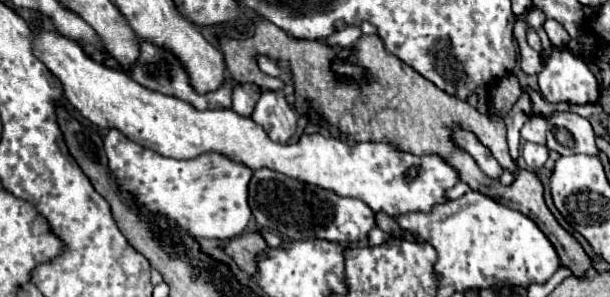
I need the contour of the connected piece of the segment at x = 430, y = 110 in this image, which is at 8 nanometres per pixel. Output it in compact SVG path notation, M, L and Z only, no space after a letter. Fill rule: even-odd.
M261 21L255 27L255 37L237 41L237 39L221 39L221 51L225 55L225 63L229 69L229 77L233 77L237 83L255 83L261 89L271 89L271 91L281 91L285 83L281 79L273 79L271 75L265 75L257 67L257 59L253 55L273 55L273 59L281 59L289 71L293 71L293 89L295 89L295 99L301 97L301 103L295 103L297 109L305 105L307 99L315 99L323 111L323 117L339 129L341 137L347 139L349 143L361 143L361 141L375 141L375 143L391 143L399 151L409 151L413 155L441 155L457 173L463 183L467 183L473 191L479 191L497 203L521 211L529 219L545 231L545 237L553 243L561 267L569 267L573 275L587 275L589 269L593 269L591 257L581 249L581 245L571 237L551 215L543 201L543 185L537 179L535 173L521 169L509 155L507 147L507 131L505 123L497 115L487 115L479 113L475 107L471 107L467 101L461 101L453 95L447 95L445 91L437 89L433 83L429 83L425 77L421 77L415 71L415 83L413 83L413 69L409 65L403 65L401 59L395 55L387 53L383 47L383 41L379 35L363 35L353 49L357 51L351 61L363 65L369 69L373 75L371 85L357 85L357 83L341 83L337 77L331 73L329 63L335 57L335 49L323 45L321 41L305 41L305 39L293 39L285 31L281 31L277 25L269 21ZM453 127L461 127L463 131L471 131L477 135L477 139L489 147L491 155L501 163L505 171L513 173L513 183L503 185L499 179L489 179L479 167L477 161L453 143Z

